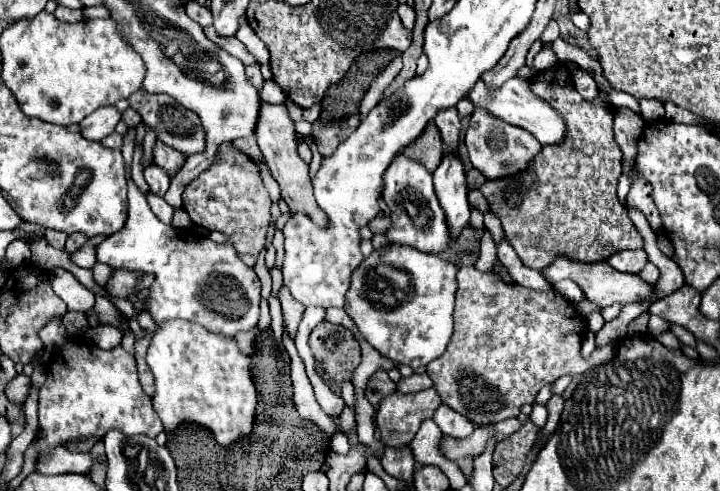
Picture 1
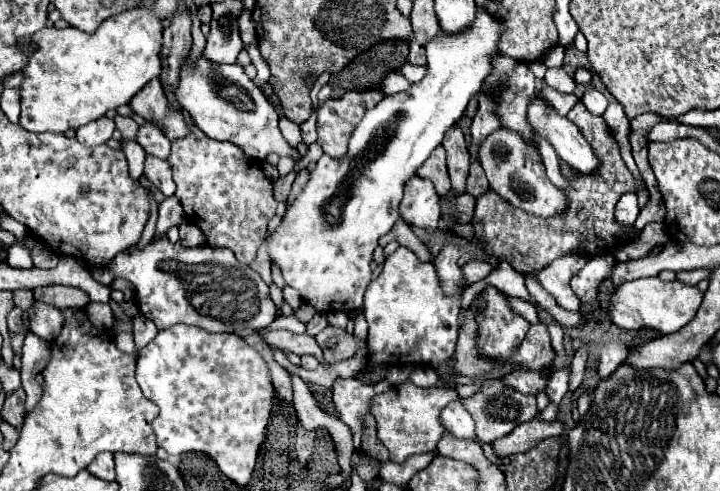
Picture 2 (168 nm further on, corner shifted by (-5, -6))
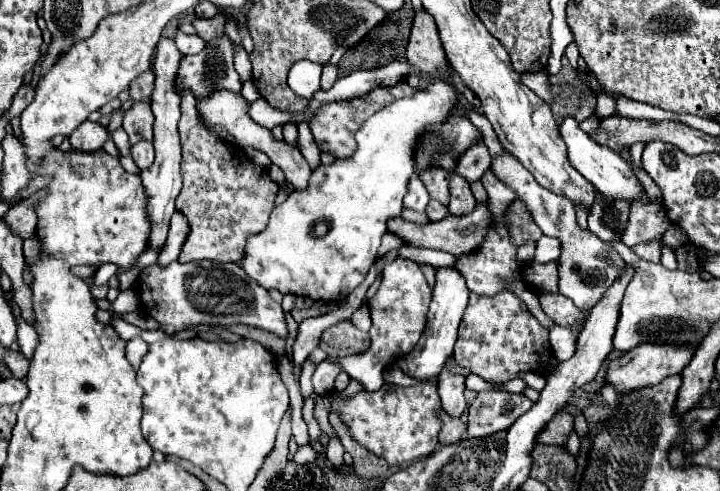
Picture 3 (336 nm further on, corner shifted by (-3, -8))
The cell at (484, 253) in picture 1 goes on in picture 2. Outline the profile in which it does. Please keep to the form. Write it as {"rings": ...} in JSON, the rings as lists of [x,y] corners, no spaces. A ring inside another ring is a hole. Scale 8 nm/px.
{"rings":[[[510,298],[510,306],[522,314],[522,318],[526,318],[530,324],[540,324],[540,318],[538,318],[538,312],[536,308],[530,304],[530,302],[524,302],[520,298]]]}

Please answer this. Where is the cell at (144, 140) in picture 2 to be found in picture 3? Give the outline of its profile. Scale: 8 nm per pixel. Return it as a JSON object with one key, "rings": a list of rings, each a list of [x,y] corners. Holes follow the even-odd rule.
{"rings":[[[132,104],[132,108],[126,112],[122,128],[128,132],[130,142],[152,142],[154,134],[152,134],[152,124],[154,124],[154,114],[150,110],[150,104]]]}

